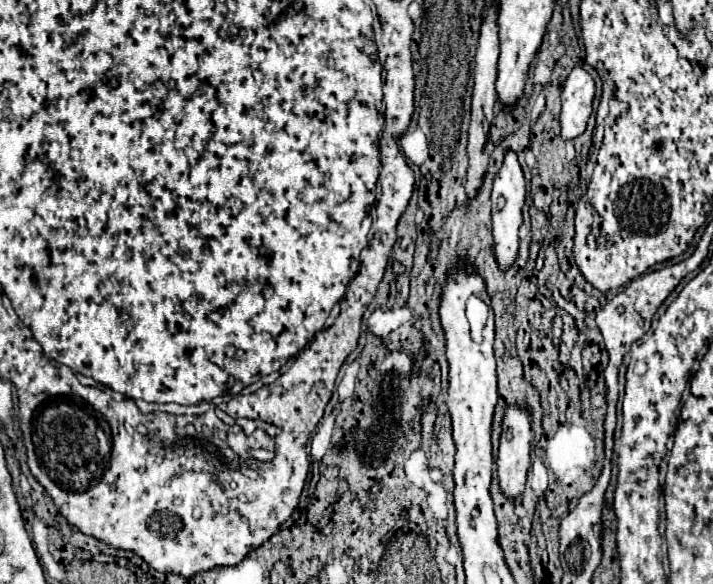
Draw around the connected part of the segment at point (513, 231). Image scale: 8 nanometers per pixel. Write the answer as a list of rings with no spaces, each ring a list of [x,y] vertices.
[[[513,150],[505,152],[503,166],[499,168],[495,180],[493,180],[493,192],[491,192],[491,202],[493,202],[493,238],[495,238],[495,256],[499,262],[501,270],[507,270],[519,248],[519,226],[521,226],[521,208],[525,202],[525,178],[521,172],[521,166],[517,162],[517,154]]]

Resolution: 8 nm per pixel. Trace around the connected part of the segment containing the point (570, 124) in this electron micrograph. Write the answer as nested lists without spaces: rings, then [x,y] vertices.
[[[575,66],[567,76],[561,92],[563,108],[559,114],[559,124],[563,140],[573,140],[585,132],[587,120],[593,110],[591,108],[593,96],[595,96],[593,78],[581,66]]]

